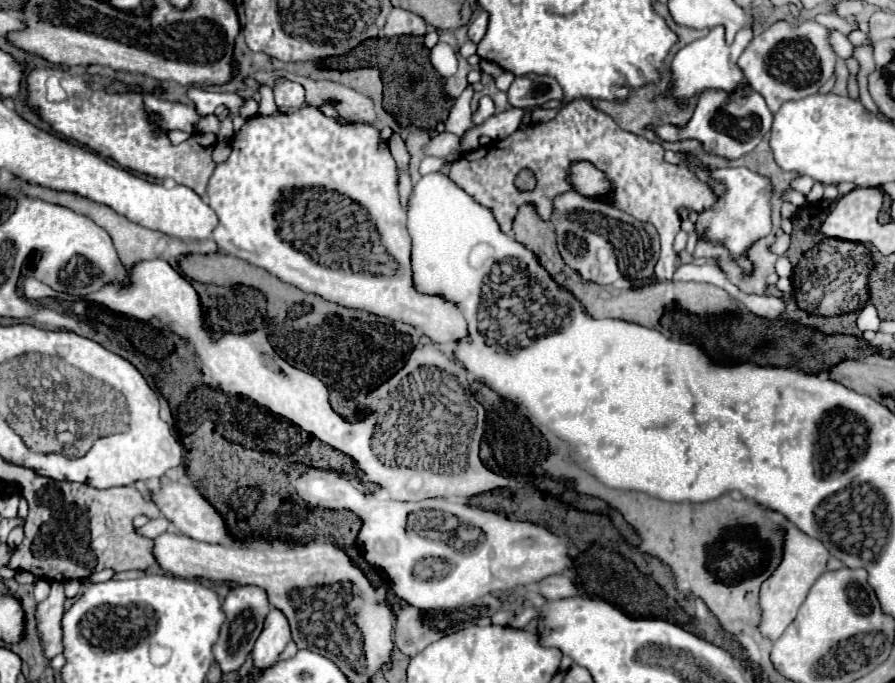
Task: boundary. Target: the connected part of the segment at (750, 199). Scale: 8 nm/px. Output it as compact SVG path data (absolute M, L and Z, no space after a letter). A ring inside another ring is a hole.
M721 168L713 172L715 180L723 180L727 186L727 194L717 198L715 206L703 214L699 214L699 222L693 234L689 234L689 244L693 246L697 236L705 236L707 240L719 240L725 242L729 252L735 256L737 264L749 272L751 264L743 256L745 248L749 248L757 238L771 232L771 212L769 212L769 198L771 188L767 178L747 170L747 168Z

